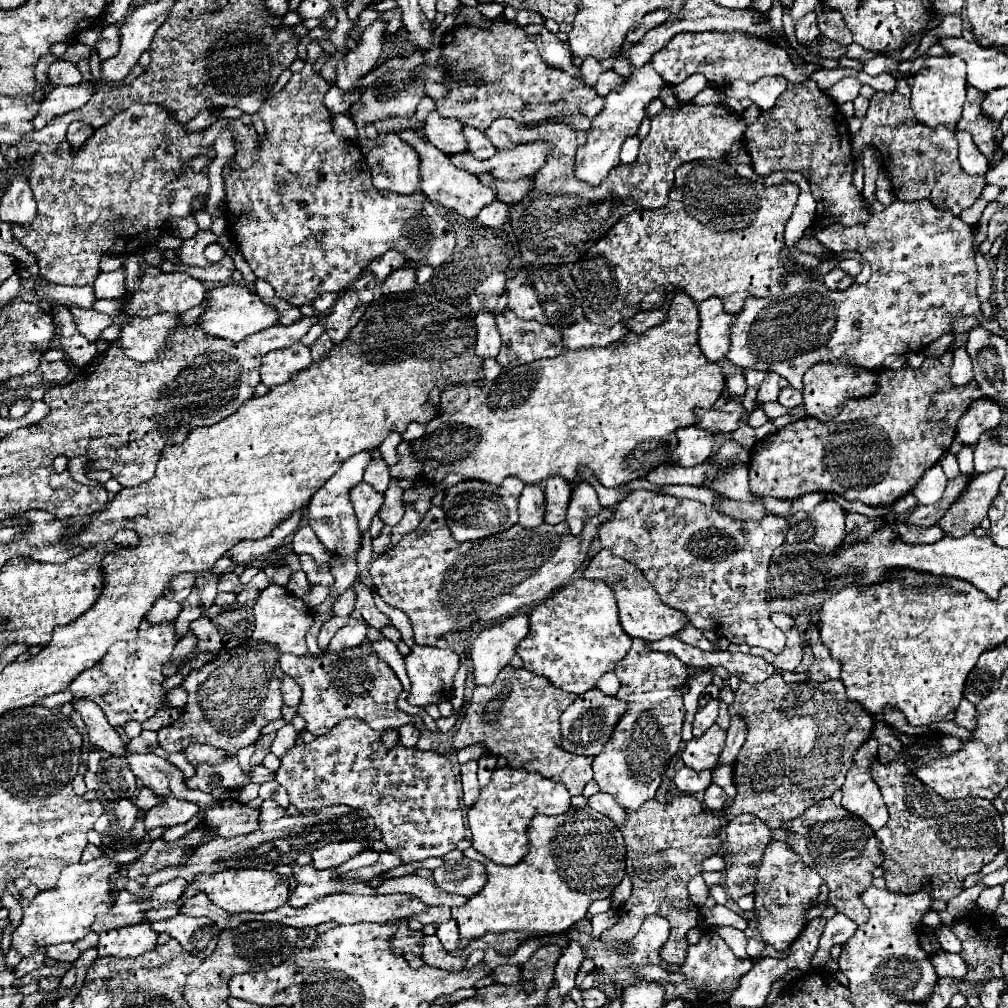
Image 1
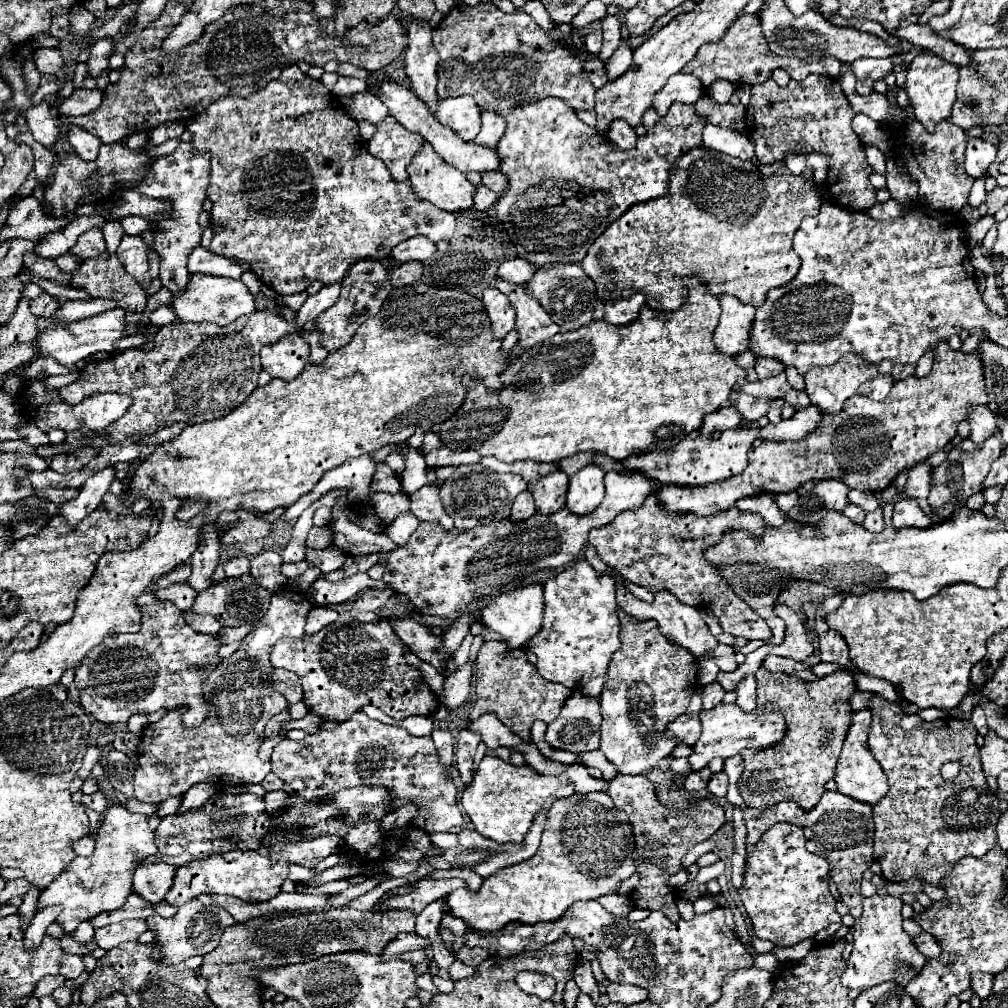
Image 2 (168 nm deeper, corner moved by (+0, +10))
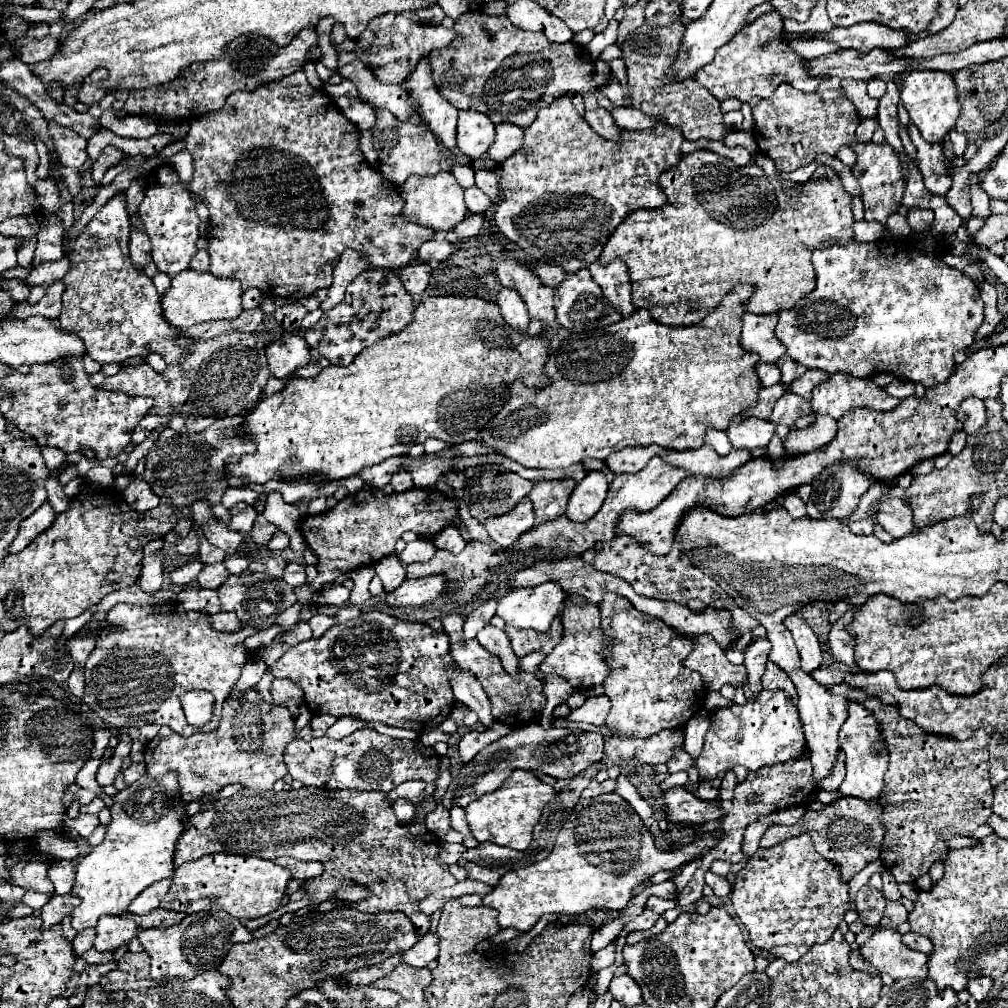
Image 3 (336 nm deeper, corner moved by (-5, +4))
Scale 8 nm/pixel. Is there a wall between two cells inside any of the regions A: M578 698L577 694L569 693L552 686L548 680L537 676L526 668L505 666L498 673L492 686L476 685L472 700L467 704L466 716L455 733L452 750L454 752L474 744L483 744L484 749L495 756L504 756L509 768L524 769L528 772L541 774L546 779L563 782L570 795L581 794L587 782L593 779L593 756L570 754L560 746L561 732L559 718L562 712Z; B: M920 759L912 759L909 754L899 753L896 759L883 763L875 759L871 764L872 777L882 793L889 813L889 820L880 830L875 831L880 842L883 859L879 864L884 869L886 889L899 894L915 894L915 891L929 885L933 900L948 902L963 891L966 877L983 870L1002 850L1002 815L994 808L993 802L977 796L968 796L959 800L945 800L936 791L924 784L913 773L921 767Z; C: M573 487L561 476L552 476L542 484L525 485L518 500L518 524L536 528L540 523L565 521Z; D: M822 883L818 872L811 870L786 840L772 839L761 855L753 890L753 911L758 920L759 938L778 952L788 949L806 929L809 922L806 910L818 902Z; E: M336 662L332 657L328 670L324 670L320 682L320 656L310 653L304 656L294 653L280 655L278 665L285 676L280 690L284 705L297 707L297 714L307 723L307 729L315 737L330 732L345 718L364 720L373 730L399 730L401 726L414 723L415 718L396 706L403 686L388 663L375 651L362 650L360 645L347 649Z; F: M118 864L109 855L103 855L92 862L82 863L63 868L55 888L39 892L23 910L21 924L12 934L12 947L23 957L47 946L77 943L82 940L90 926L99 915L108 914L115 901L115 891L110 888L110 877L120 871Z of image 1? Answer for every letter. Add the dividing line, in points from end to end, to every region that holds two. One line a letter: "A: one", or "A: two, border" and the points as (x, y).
A: one
B: one
C: two, border (542, 484), (544, 494), (543, 518), (545, 520)
D: one
E: two, border (285, 676), (289, 675), (301, 689), (298, 706)
F: one

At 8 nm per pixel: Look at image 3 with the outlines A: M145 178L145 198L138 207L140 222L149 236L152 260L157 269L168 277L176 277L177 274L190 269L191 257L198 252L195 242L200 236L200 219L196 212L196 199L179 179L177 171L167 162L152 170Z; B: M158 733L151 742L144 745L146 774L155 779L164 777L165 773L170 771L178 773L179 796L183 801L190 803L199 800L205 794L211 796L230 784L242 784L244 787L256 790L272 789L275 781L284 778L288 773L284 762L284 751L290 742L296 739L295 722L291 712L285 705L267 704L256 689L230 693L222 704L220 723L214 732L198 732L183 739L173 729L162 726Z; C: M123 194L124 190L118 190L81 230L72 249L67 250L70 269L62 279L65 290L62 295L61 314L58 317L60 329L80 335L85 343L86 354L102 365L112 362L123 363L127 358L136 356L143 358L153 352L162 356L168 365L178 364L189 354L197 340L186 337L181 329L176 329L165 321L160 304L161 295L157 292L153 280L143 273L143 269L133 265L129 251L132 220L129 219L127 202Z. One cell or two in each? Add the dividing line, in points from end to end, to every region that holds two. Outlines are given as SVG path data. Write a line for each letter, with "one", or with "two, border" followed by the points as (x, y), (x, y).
A: one
B: one
C: one

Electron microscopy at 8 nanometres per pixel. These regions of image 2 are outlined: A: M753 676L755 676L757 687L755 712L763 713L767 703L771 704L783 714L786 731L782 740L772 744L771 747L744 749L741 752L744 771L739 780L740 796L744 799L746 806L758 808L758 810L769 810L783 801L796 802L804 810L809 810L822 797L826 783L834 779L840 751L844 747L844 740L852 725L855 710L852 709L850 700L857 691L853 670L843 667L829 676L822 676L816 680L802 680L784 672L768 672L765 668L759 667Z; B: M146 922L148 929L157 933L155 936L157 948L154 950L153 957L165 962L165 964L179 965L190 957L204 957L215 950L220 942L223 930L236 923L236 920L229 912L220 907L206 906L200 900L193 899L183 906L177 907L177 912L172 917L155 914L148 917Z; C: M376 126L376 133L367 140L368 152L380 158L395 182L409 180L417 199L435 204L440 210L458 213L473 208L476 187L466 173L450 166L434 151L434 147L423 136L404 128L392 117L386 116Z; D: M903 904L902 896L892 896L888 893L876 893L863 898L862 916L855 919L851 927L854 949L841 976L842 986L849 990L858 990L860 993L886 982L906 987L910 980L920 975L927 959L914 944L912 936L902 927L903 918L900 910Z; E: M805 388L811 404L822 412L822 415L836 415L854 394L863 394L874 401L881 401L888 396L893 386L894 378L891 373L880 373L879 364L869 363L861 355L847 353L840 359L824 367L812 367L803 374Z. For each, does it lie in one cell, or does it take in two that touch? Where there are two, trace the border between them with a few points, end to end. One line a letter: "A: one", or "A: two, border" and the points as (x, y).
A: one
B: one
C: two, border (425, 141), (407, 165), (409, 179)
D: one
E: one

